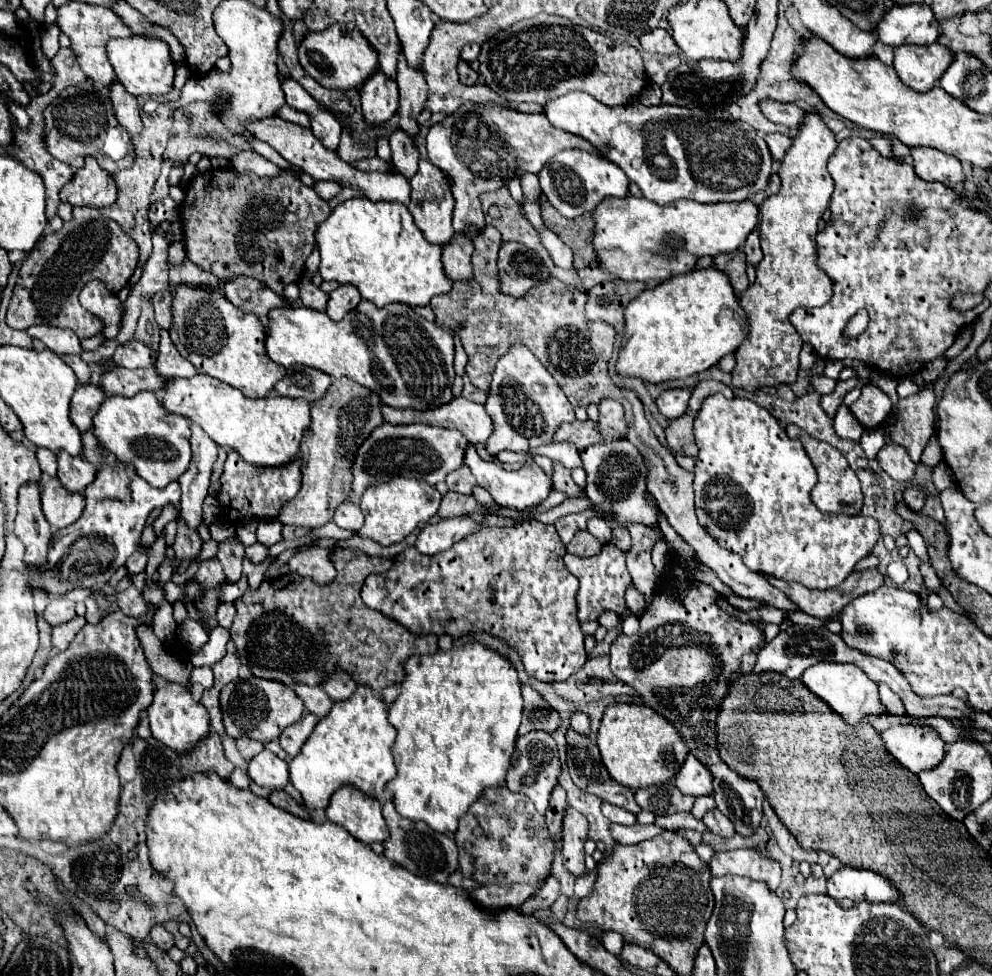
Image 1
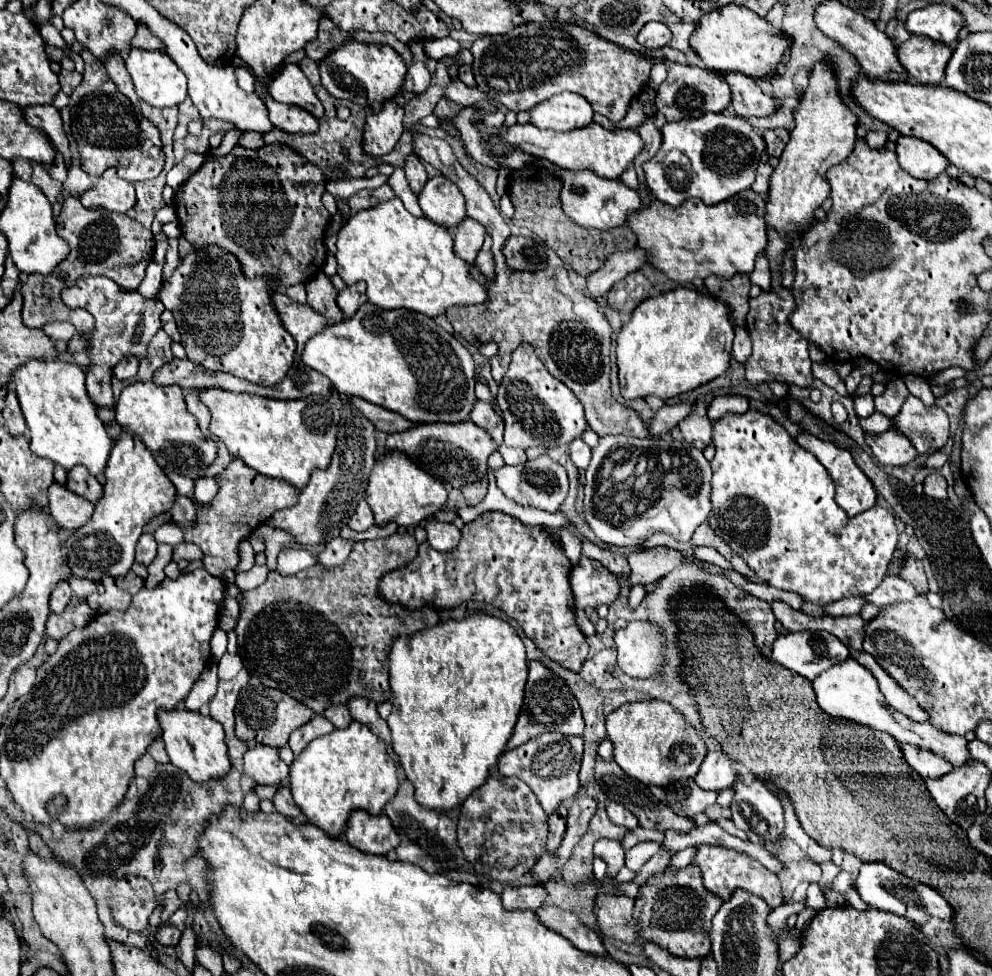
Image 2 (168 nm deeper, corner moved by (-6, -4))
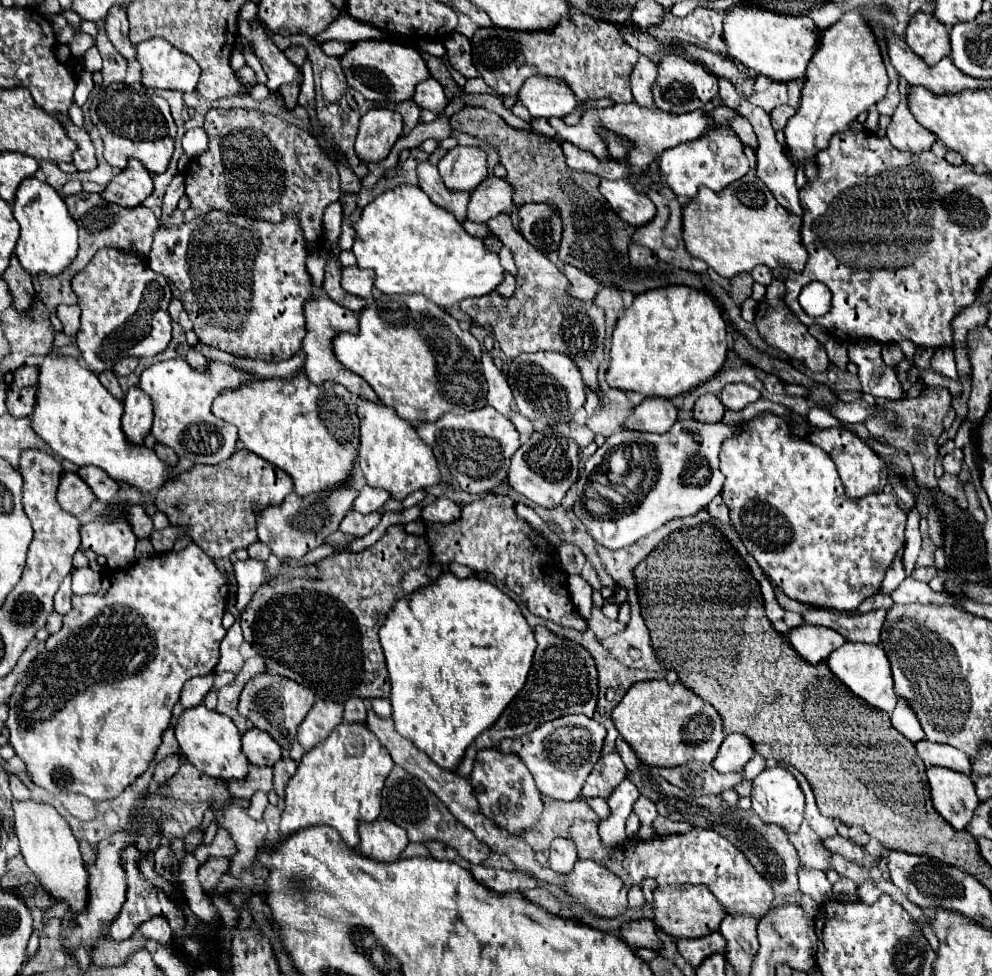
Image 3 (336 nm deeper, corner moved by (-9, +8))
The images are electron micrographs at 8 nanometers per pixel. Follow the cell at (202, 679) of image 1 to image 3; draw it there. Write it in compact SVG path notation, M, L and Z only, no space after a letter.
M209 673L205 677L193 677L191 681L187 681L181 693L181 705L187 709L203 703L203 697L211 691L213 681L215 681L215 673Z

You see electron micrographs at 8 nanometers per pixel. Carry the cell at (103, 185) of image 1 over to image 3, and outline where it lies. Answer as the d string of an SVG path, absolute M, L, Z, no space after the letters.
M135 159L127 161L127 167L121 169L103 189L105 201L117 203L121 207L137 207L141 201L151 195L153 181L149 171Z

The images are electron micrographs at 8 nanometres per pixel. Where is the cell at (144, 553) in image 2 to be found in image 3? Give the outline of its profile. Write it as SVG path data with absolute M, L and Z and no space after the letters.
M127 503L127 517L129 517L131 525L133 525L133 533L135 533L139 539L151 537L151 533L155 531L155 529L153 529L153 521L147 517L147 513L143 511L141 505Z

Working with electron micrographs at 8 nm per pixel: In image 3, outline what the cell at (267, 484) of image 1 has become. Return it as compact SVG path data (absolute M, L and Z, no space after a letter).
M247 449L235 451L219 465L193 465L191 471L181 473L155 497L159 511L167 513L171 525L187 525L193 541L215 561L223 575L233 573L229 555L235 549L247 549L257 541L255 519L267 505L279 505L287 493L293 491L293 481L275 465L267 465Z

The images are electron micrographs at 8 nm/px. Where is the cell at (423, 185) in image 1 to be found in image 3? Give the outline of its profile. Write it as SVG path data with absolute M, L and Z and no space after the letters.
M455 147L447 151L437 167L443 185L453 193L471 193L487 179L487 161L479 147Z

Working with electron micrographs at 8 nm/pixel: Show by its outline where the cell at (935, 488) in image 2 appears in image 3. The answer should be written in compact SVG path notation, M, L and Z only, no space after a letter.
M955 449L955 453L949 453L943 457L943 471L957 475L961 471L961 461L963 461L963 451Z

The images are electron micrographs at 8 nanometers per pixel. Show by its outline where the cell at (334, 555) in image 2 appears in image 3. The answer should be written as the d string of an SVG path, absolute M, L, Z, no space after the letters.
M349 511L345 515L345 519L341 521L341 525L339 525L339 531L343 531L345 535L351 535L351 537L363 537L371 529L377 527L379 519L381 519L381 515L377 511L369 513L369 515L361 515L361 513Z

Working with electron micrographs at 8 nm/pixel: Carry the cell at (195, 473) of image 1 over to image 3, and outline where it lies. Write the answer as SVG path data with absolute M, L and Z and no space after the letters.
M189 349L189 353L187 353L187 363L195 369L195 371L199 371L199 373L203 373L203 369L207 369L207 359L199 353L199 351L195 351L195 349Z

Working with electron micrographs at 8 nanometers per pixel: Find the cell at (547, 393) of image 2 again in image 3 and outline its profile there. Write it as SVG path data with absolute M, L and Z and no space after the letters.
M537 351L519 355L511 361L507 371L507 381L513 391L513 399L517 405L517 411L531 419L541 421L543 425L557 425L557 423L569 423L577 409L585 405L585 385L581 381L579 369L575 369L573 361L569 357L563 357L559 353L551 351Z

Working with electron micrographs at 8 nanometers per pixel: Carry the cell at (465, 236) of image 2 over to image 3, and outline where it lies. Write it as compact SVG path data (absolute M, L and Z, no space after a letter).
M485 179L469 199L467 219L475 223L485 223L499 213L511 213L511 187L505 179Z

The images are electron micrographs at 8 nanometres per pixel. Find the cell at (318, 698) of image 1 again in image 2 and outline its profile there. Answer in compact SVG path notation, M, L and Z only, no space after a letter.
M332 705L326 709L324 717L328 717L336 729L344 729L352 723L352 717L350 717L350 711L346 705Z

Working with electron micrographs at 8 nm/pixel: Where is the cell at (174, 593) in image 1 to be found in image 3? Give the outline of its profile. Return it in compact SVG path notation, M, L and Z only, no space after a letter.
M189 543L183 551L175 553L157 553L145 561L135 561L131 567L121 571L111 571L103 577L101 589L95 595L73 595L73 609L63 615L63 629L55 635L51 635L45 641L45 651L39 653L39 657L31 663L25 677L15 687L11 699L9 699L9 717L5 721L5 727L9 729L9 743L15 749L15 753L21 757L21 761L27 767L27 773L31 781L37 787L51 785L53 775L59 771L65 771L71 777L71 791L85 795L93 801L107 801L115 799L119 793L123 793L143 771L147 771L149 763L155 757L157 747L161 745L161 733L169 727L173 705L179 701L179 693L191 677L207 675L215 669L219 661L219 643L225 637L225 629L221 625L221 619L225 615L225 603L229 593L229 581L227 577L215 567L215 563L199 549L195 543Z

